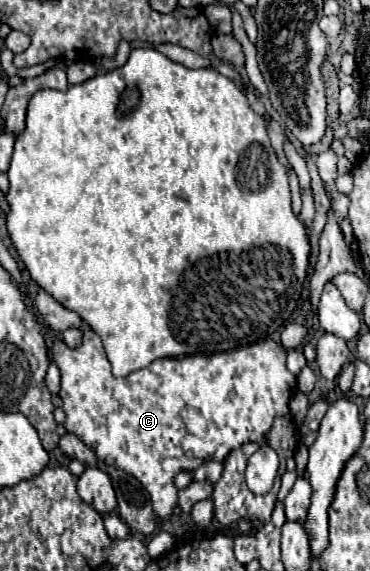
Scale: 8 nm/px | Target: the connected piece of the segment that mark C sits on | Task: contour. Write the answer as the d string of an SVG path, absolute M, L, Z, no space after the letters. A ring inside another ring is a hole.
M85 330L83 332L83 344L79 348L75 348L75 350L71 350L65 342L55 342L53 348L51 348L51 358L53 358L53 362L61 370L61 390L59 390L59 396L65 402L65 414L67 414L65 428L67 428L67 432L75 434L105 464L117 466L119 470L125 470L127 474L135 476L145 486L145 490L151 494L153 512L155 512L159 522L169 522L171 514L173 514L173 508L177 506L177 488L173 484L173 478L179 472L183 472L183 470L195 470L197 466L201 466L207 460L221 460L223 462L225 456L231 450L235 450L237 446L243 446L245 442L251 442L251 440L265 444L265 434L271 430L271 424L273 424L275 416L281 416L281 414L289 412L287 402L293 396L293 392L297 390L297 378L287 370L287 366L285 366L285 354L287 352L285 352L285 348L281 344L277 344L273 340L262 340L249 346L242 346L239 350L229 350L229 352L219 352L219 354L209 354L209 356L195 354L195 356L183 356L183 358L161 358L161 360L151 362L143 370L137 370L137 372L133 372L133 374L129 374L125 378L117 378L117 376L111 374L111 364L109 364L107 356L105 356L101 338L93 330Z

